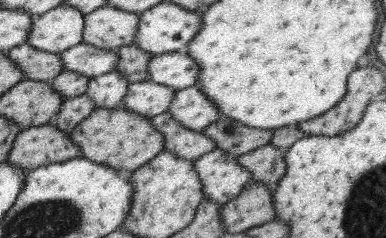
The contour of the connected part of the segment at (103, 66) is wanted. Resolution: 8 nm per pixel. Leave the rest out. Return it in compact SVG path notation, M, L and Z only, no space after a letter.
M81 42L60 53L60 59L65 71L78 72L92 79L113 71L118 56L114 49L103 50Z

